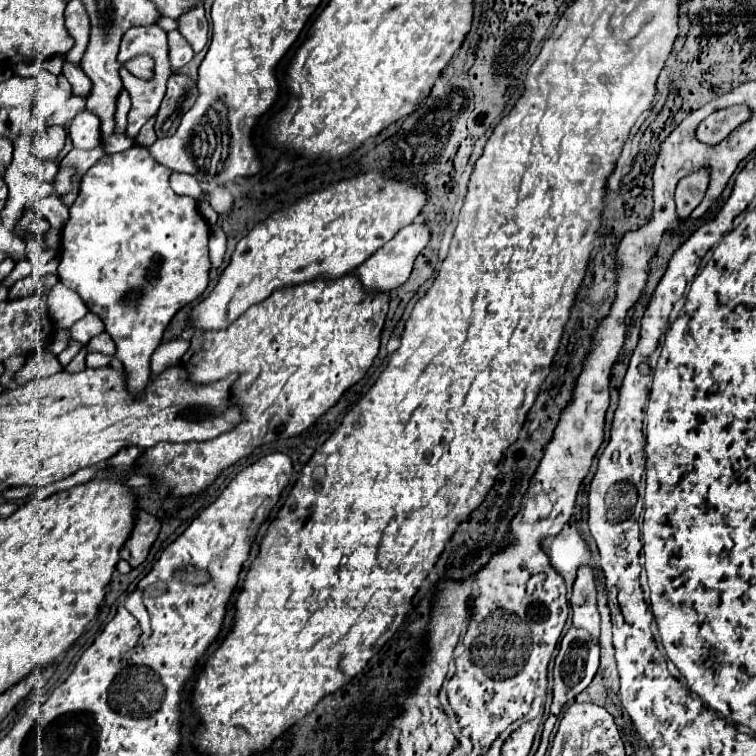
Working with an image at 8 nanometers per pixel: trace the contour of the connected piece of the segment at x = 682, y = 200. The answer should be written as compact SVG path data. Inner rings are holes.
M706 168L682 178L676 186L676 212L680 218L688 218L690 212L700 204L708 184Z

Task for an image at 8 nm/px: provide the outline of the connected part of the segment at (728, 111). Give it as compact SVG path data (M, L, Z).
M732 106L718 110L700 122L700 126L696 128L696 138L704 144L722 142L736 126L740 126L748 118L750 110L746 106Z

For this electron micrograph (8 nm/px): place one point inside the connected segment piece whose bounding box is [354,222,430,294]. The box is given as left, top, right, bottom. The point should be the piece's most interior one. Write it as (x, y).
(388, 269)

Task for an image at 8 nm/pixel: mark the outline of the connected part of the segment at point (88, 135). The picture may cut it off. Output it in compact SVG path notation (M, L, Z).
M86 108L76 114L76 118L70 124L70 138L74 148L80 150L92 150L100 146L102 142L102 130L100 130L100 118Z

